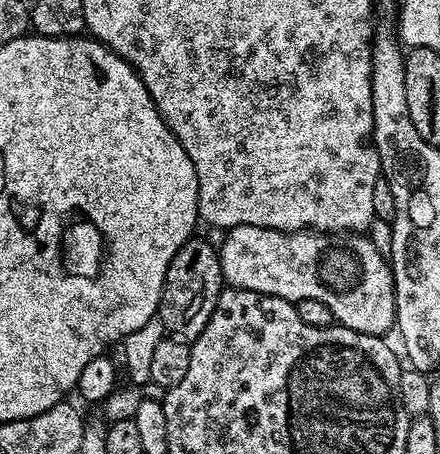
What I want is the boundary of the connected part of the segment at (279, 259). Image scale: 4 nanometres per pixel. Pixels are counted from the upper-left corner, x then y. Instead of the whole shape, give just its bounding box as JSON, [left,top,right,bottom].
[218,226,395,336]

